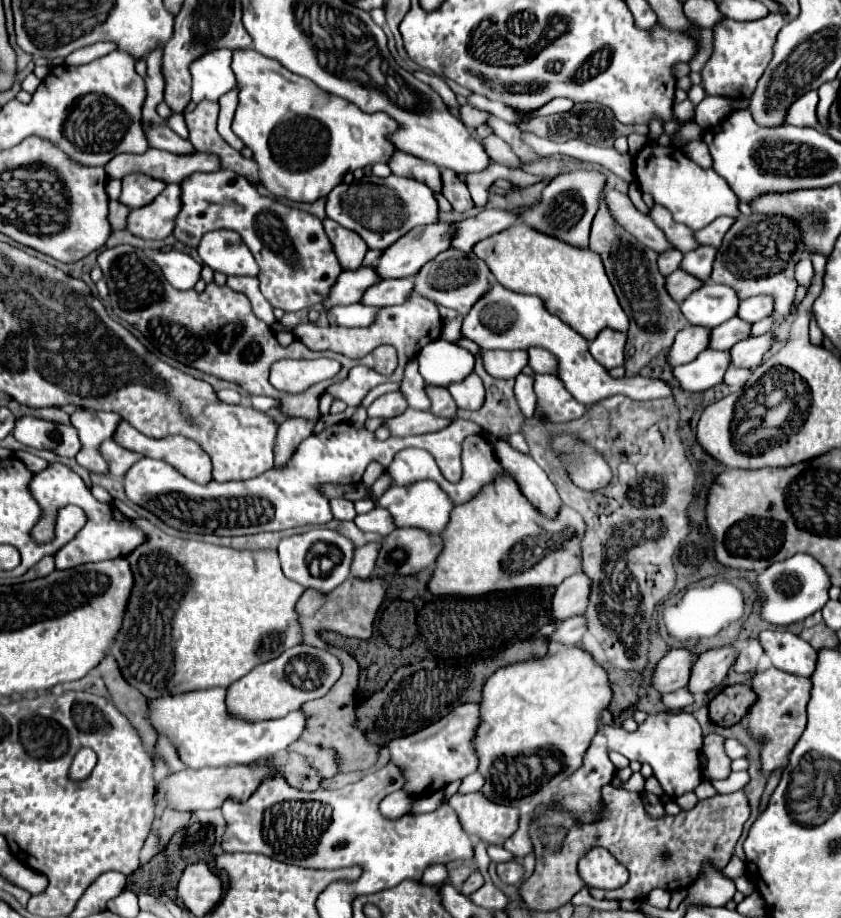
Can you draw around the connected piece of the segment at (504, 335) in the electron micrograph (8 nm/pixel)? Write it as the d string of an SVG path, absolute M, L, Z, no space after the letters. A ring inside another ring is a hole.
M493 283L489 295L473 305L471 313L463 319L461 335L475 341L481 349L529 349L537 345L551 351L559 359L559 379L565 383L565 389L569 389L569 393L587 407L617 393L623 393L637 401L671 397L671 385L661 379L640 375L618 379L609 377L607 369L599 365L589 353L589 341L573 331L567 323L545 311L541 299L537 299L535 295L513 293L499 283Z

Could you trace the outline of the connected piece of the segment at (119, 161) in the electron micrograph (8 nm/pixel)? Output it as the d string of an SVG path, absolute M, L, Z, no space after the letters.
M147 149L143 155L121 153L105 165L111 179L123 179L129 173L147 173L165 183L181 183L193 173L219 171L221 161L215 153L193 151L189 155L175 155L161 149Z

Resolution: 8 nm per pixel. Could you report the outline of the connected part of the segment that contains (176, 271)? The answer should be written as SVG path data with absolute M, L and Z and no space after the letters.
M155 251L153 261L163 269L167 281L177 289L193 289L201 277L201 265L183 251Z

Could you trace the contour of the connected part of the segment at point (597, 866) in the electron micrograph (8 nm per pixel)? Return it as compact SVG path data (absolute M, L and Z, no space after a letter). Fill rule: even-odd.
M593 847L577 863L577 873L587 887L617 889L627 883L629 873L613 855L603 847Z

